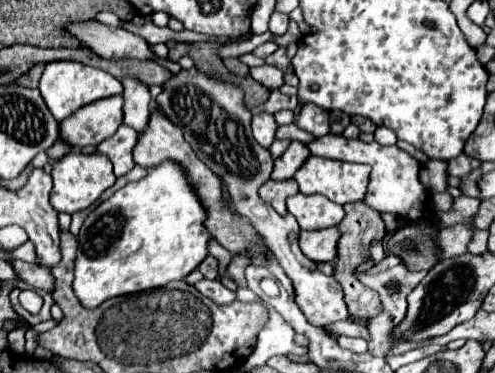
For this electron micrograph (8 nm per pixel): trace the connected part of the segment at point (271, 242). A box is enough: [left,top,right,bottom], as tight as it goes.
[156,68,352,326]

